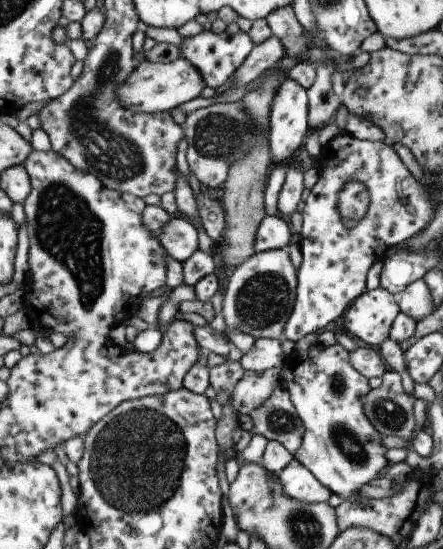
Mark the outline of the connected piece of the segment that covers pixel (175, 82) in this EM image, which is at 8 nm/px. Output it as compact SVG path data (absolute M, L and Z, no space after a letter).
M185 59L159 64L143 61L116 92L126 109L143 114L170 112L181 104L197 98L206 87L198 70Z

